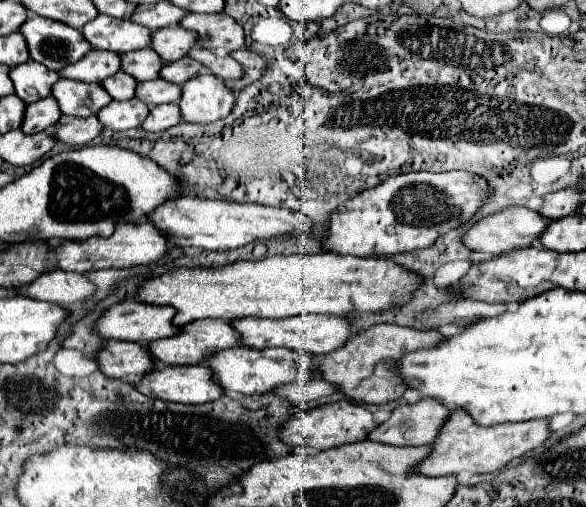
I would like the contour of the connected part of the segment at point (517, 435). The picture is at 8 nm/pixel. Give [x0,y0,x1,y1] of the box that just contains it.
[417,411,549,477]

